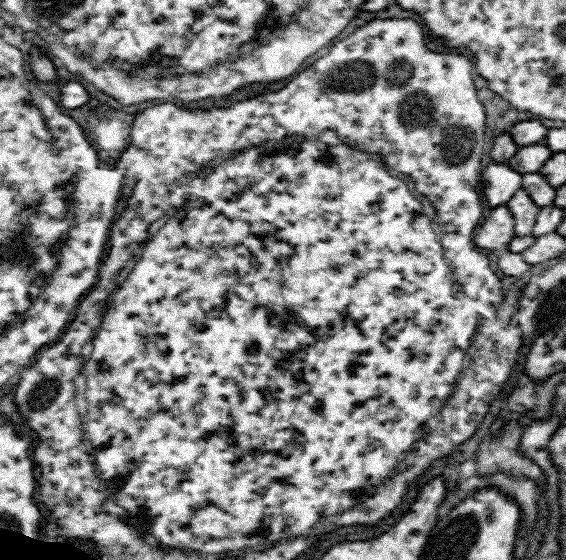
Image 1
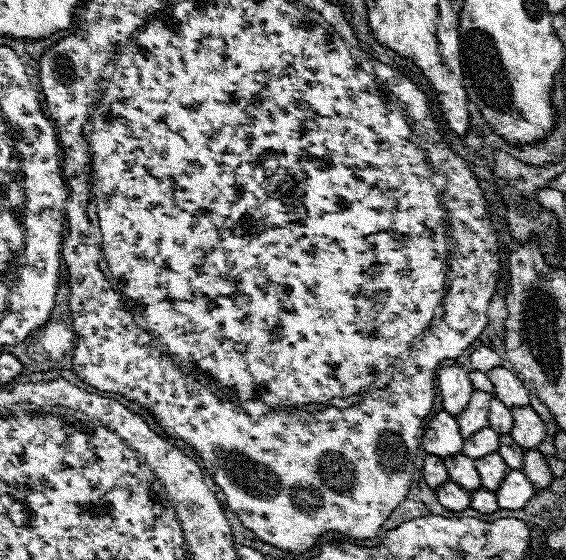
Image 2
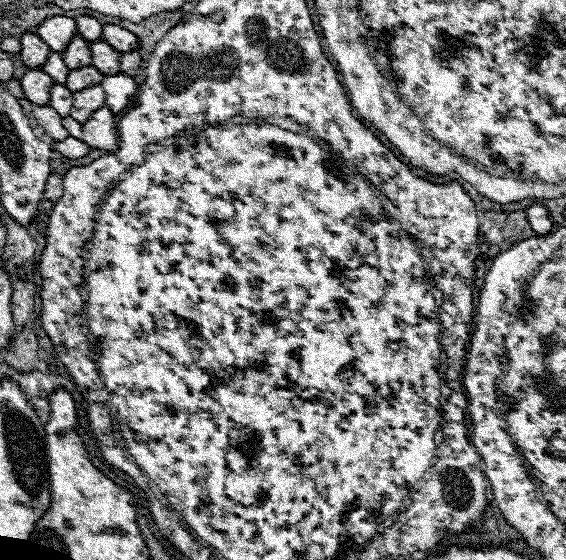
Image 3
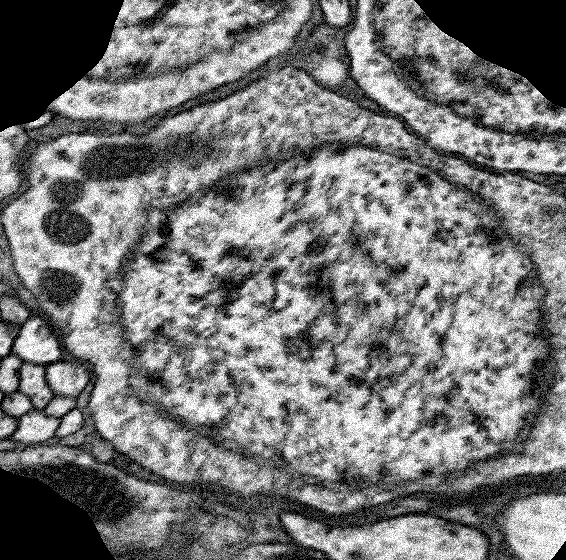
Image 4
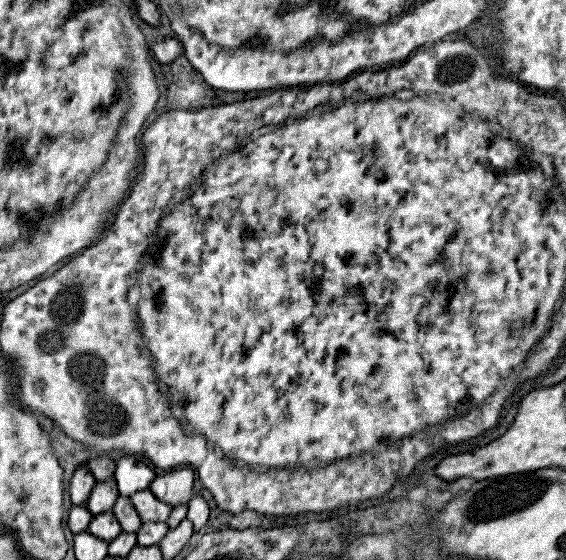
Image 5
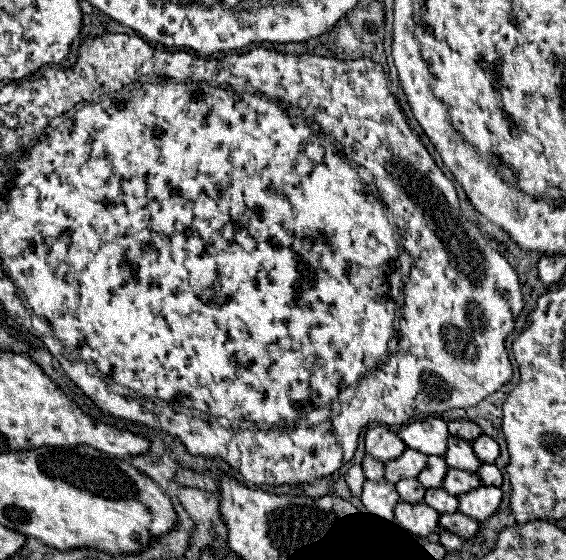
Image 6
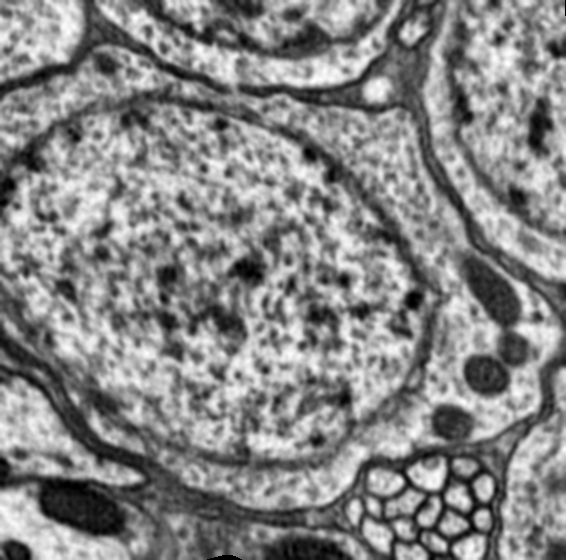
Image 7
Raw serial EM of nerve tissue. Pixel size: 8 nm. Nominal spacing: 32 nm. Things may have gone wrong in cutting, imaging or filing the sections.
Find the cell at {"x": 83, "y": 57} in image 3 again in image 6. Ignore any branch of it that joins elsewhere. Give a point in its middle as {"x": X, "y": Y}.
{"x": 460, "y": 482}

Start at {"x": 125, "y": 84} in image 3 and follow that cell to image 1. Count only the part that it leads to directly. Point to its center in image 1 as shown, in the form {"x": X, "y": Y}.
{"x": 502, "y": 181}

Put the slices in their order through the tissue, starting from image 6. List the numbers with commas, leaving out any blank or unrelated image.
6, 4, 7, 2, 1, 5, 3

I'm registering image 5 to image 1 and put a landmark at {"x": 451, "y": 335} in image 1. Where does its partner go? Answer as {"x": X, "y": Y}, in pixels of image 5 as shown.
{"x": 287, "y": 442}

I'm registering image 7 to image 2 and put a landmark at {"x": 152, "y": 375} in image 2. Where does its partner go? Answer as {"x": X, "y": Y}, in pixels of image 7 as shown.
{"x": 401, "y": 193}

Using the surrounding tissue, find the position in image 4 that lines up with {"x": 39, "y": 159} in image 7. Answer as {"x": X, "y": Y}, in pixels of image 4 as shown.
{"x": 532, "y": 325}

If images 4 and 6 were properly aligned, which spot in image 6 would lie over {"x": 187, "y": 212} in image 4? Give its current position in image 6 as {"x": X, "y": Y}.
{"x": 389, "y": 231}

